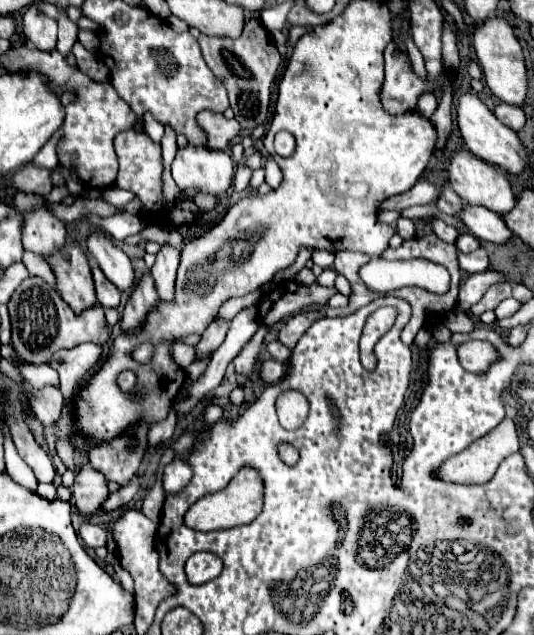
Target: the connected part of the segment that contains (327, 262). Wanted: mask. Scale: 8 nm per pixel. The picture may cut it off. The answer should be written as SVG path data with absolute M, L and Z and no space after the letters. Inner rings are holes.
M314 250L311 260L323 269L333 266L335 254L326 250Z

